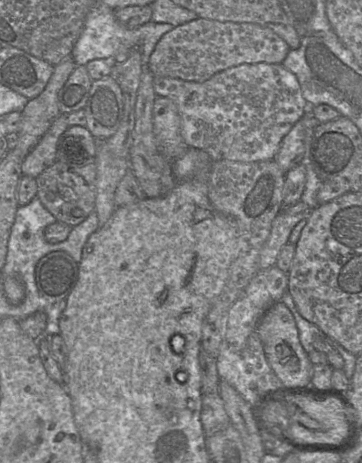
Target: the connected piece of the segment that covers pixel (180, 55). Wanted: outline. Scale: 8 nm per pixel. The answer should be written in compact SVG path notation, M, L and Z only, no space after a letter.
M198 17L165 33L150 55L147 67L154 77L204 82L214 74L240 64L282 63L289 51L289 45L267 27Z

